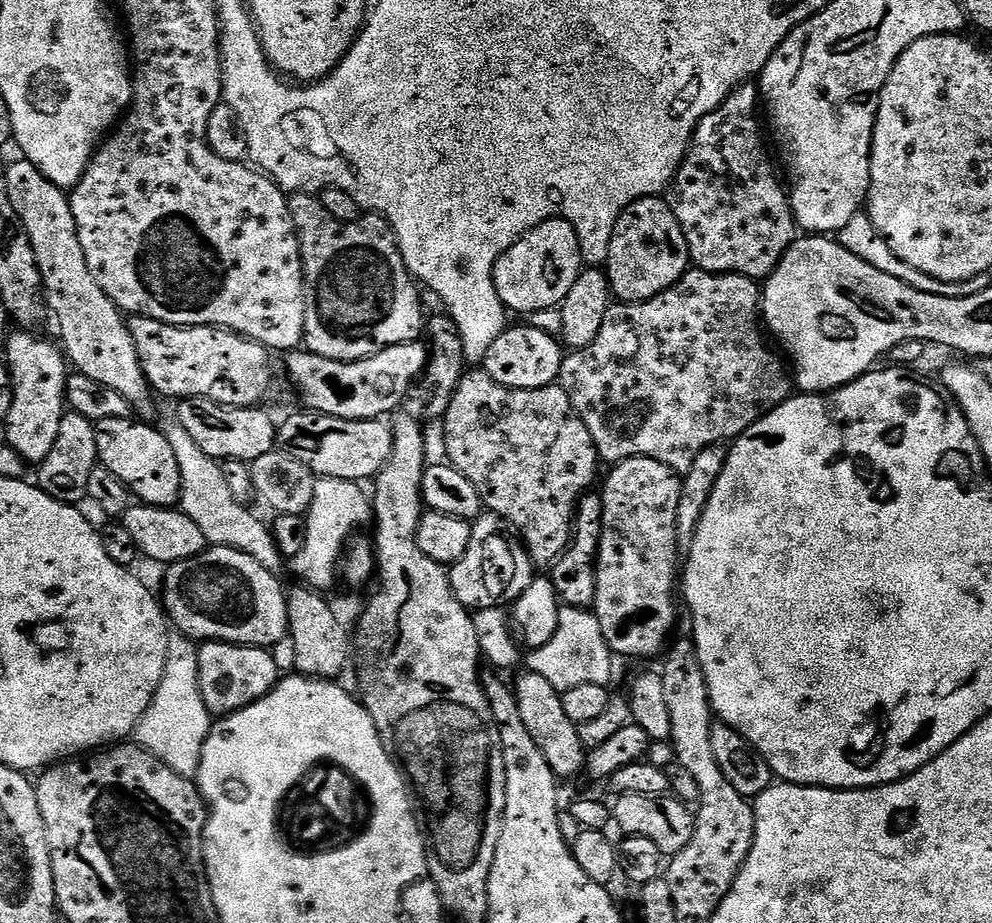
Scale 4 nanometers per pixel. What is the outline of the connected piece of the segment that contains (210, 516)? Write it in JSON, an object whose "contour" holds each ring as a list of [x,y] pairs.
{"contour":[[[159,397],[155,404],[156,415],[154,417],[156,427],[169,442],[171,449],[174,450],[174,456],[178,460],[180,474],[180,499],[178,501],[179,509],[187,514],[198,530],[202,531],[202,536],[206,538],[209,545],[213,547],[237,548],[240,552],[248,554],[271,572],[279,573],[281,571],[283,557],[277,550],[276,543],[269,533],[266,533],[266,526],[252,512],[247,505],[240,504],[232,494],[229,486],[226,484],[225,475],[222,474],[220,464],[210,459],[204,451],[194,442],[190,434],[183,429],[182,420],[178,416],[177,403],[169,397]]]}

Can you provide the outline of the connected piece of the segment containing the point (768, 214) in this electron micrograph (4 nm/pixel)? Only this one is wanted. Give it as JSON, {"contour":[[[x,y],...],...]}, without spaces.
{"contour":[[[745,82],[732,89],[714,111],[696,123],[684,152],[684,161],[672,178],[666,199],[686,238],[688,259],[699,271],[734,272],[737,276],[748,276],[760,282],[771,276],[780,264],[784,251],[797,239],[798,229],[792,216],[789,193],[768,161],[768,152],[760,137],[760,124],[756,121],[756,108],[758,112],[757,85]]]}

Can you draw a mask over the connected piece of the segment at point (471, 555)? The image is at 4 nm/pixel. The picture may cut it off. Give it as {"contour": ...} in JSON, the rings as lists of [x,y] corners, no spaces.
{"contour":[[[490,511],[476,517],[472,524],[470,546],[457,564],[451,565],[452,592],[469,610],[499,608],[511,605],[534,579],[534,565],[519,539],[511,540],[509,529],[500,517]]]}

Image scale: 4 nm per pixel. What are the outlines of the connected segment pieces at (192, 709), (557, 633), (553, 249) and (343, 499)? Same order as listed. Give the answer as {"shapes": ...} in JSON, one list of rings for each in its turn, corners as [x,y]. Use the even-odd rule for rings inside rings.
{"shapes":[[[[169,635],[168,649],[166,650],[166,670],[162,674],[162,682],[158,686],[146,714],[142,714],[134,733],[135,743],[139,744],[141,748],[145,748],[150,755],[161,760],[166,766],[170,766],[170,770],[189,778],[195,777],[200,771],[200,755],[204,749],[204,740],[211,732],[214,723],[206,702],[202,702],[202,694],[198,686],[197,647],[197,641],[190,640],[187,636]]],[[[561,607],[557,614],[552,637],[541,648],[527,653],[527,671],[540,674],[561,694],[574,686],[602,686],[608,688],[612,680],[614,653],[608,647],[595,615],[586,608]]],[[[559,218],[543,220],[536,228],[531,228],[526,235],[520,237],[510,250],[506,250],[496,260],[492,271],[492,281],[498,290],[498,298],[504,303],[509,313],[544,312],[547,308],[555,309],[564,303],[566,294],[570,294],[570,286],[580,277],[582,261],[580,258],[580,243],[578,234],[570,222]]],[[[327,478],[317,479],[314,486],[314,498],[310,502],[306,519],[308,525],[306,526],[306,546],[302,546],[302,550],[298,550],[296,556],[291,557],[290,564],[292,568],[301,576],[303,583],[307,587],[315,588],[317,590],[328,590],[335,580],[338,580],[337,568],[341,556],[344,554],[346,545],[353,539],[356,527],[363,522],[364,519],[369,519],[370,516],[370,500],[364,492],[359,483],[355,480],[330,480]]]]}

